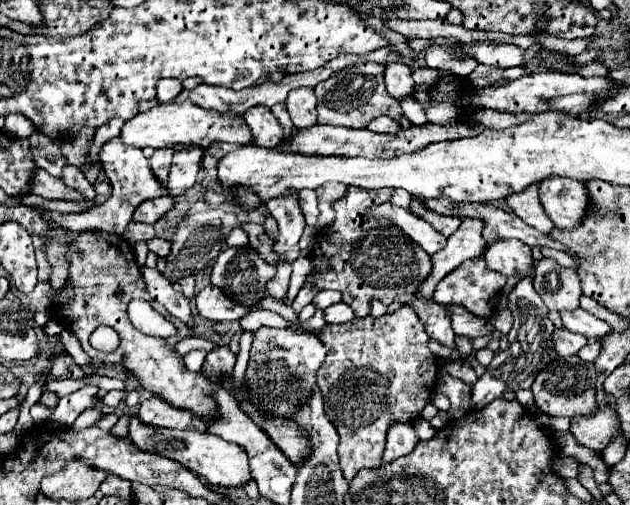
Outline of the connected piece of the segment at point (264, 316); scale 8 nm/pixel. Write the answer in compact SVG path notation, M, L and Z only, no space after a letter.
M252 309L250 315L240 321L242 331L256 331L264 325L268 325L268 327L288 327L290 323L284 317L280 317L272 311L260 311L260 309Z

